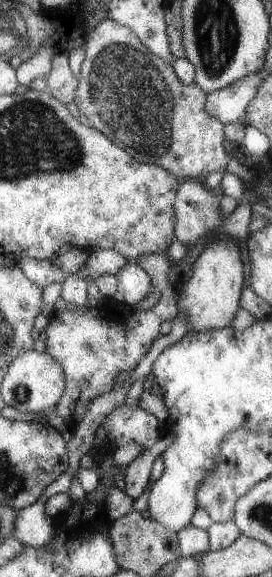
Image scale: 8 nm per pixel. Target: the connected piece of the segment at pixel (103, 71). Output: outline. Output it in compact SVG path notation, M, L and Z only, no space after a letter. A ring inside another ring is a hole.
M108 18L100 21L87 38L87 43L84 49L84 60L81 64L80 76L78 79L77 87L75 90L75 97L73 103L79 108L81 113L87 120L91 127L100 131L111 143L120 147L133 161L143 162L144 164L153 164L162 167L166 172L174 175L176 179L182 181L184 179L198 179L202 181L211 172L222 171L228 163L228 156L224 149L223 144L225 139L223 137L223 124L213 116L208 116L204 110L206 102L206 94L202 89L199 89L193 82L184 84L180 82L174 74L170 64L165 63L162 59L150 54L148 49L142 46L142 43L134 36L134 33L125 26L120 26L116 23L115 18Z

